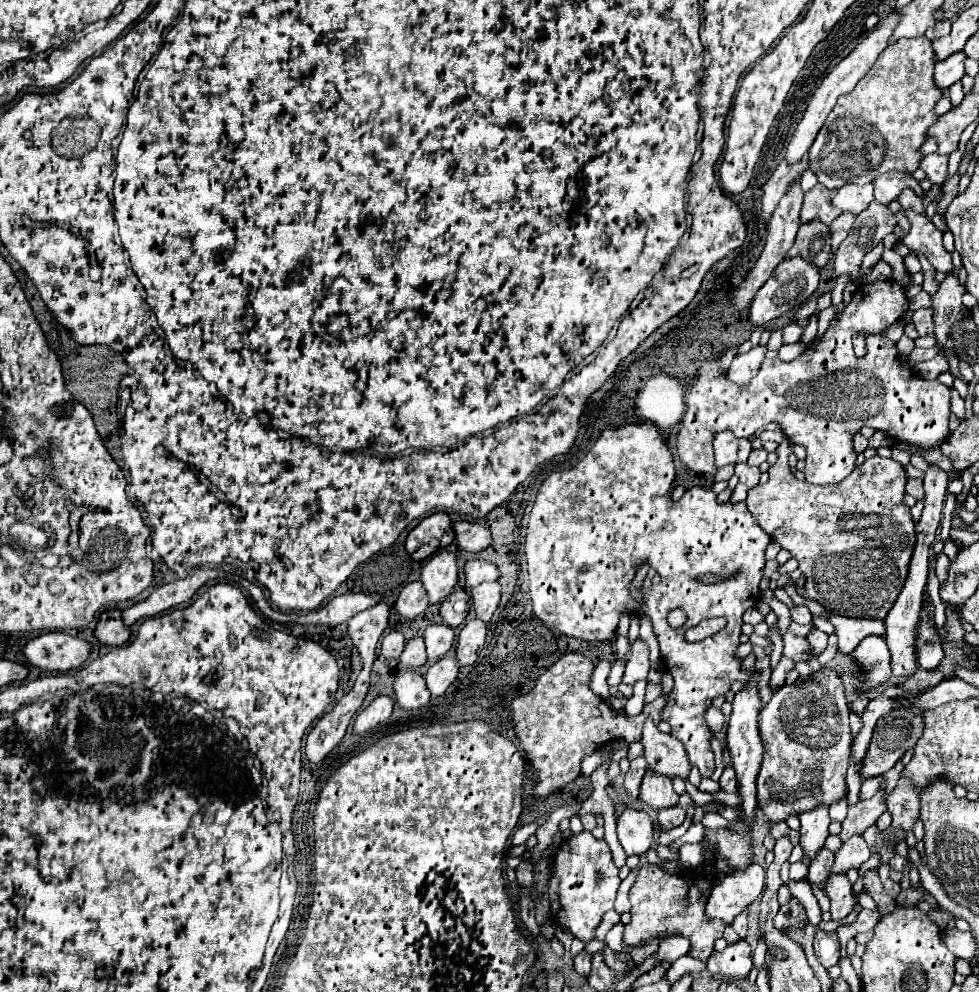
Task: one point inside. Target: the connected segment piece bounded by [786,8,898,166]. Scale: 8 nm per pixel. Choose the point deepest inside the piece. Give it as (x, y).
(845, 76)

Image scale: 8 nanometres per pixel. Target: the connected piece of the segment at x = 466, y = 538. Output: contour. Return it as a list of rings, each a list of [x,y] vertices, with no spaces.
[[[466,520],[454,522],[452,530],[456,534],[458,548],[464,552],[480,552],[480,550],[488,548],[492,542],[490,530],[480,524],[474,524],[474,522],[466,522]]]

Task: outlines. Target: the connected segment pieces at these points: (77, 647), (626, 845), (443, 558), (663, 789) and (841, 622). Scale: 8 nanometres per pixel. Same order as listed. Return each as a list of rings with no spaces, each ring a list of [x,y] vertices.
[[[52,632],[28,640],[22,654],[32,666],[40,670],[68,672],[78,668],[88,658],[90,644],[70,634]]]
[[[626,808],[618,816],[618,840],[626,854],[644,854],[652,844],[654,822],[644,810]]]
[[[438,552],[430,556],[420,570],[420,582],[430,598],[430,604],[442,602],[458,582],[456,556],[450,552]]]
[[[646,772],[640,788],[640,800],[648,804],[652,810],[662,810],[662,808],[676,806],[678,796],[672,790],[670,778],[658,772]]]
[[[830,614],[828,620],[836,628],[838,636],[838,650],[844,654],[850,654],[856,650],[856,646],[868,636],[878,634],[884,636],[884,620],[870,620],[870,618],[846,618],[840,614]]]

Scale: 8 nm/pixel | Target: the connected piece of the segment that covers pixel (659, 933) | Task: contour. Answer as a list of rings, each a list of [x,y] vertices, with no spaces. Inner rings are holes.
[[[644,864],[638,870],[638,878],[634,882],[634,886],[630,888],[630,904],[632,904],[632,920],[624,926],[624,944],[626,946],[644,946],[646,942],[652,940],[662,940],[662,936],[666,934],[680,934],[686,936],[690,940],[690,952],[688,956],[698,958],[702,962],[706,962],[714,950],[714,942],[718,938],[722,938],[726,924],[720,918],[708,918],[706,916],[706,902],[708,896],[712,892],[714,886],[714,878],[710,876],[710,866],[702,866],[702,868],[692,868],[692,874],[688,870],[680,870],[676,874],[670,874],[666,870],[662,870],[656,864]]]

